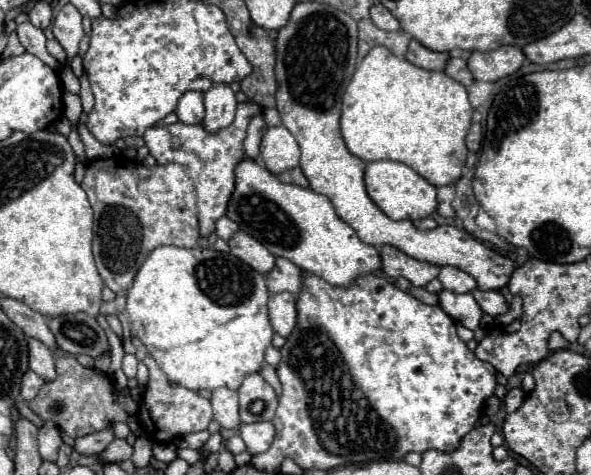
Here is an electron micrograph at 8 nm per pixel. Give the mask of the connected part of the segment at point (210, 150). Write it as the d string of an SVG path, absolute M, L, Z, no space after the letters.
M239 103L235 121L227 129L221 129L219 133L207 133L201 125L185 125L185 123L177 121L171 127L169 125L149 127L149 131L145 131L145 135L143 135L149 153L157 159L159 165L165 165L165 163L181 163L181 165L185 165L185 167L191 169L191 179L195 183L195 193L197 193L197 209L199 209L199 229L201 229L201 235L213 233L215 231L215 221L225 215L227 201L229 201L229 197L233 193L233 187L235 187L235 165L245 157L245 151L243 151L245 131L247 131L249 119L253 115L257 115L257 113L261 113L261 107L259 105L255 105L255 103Z

